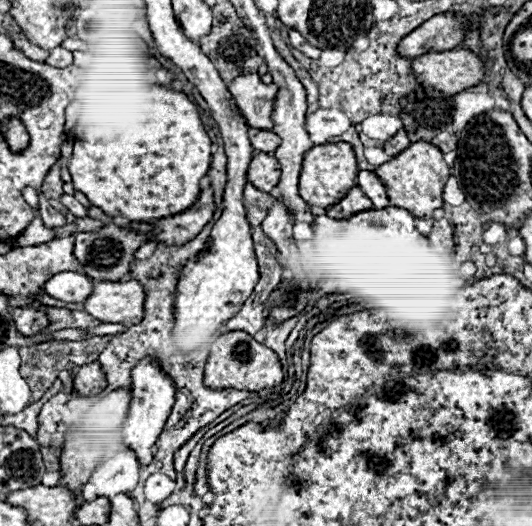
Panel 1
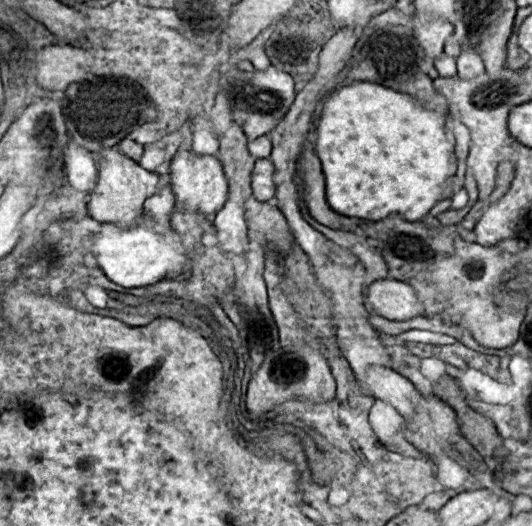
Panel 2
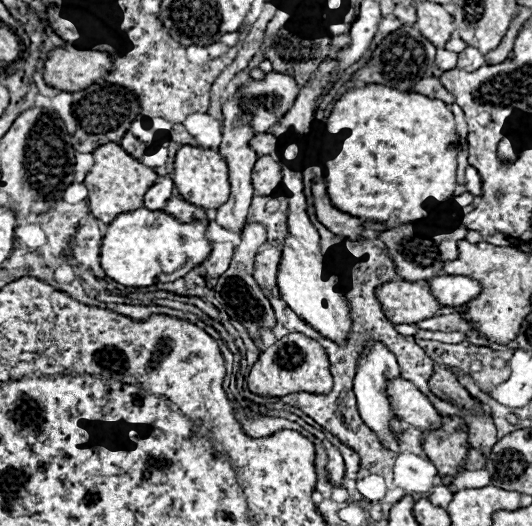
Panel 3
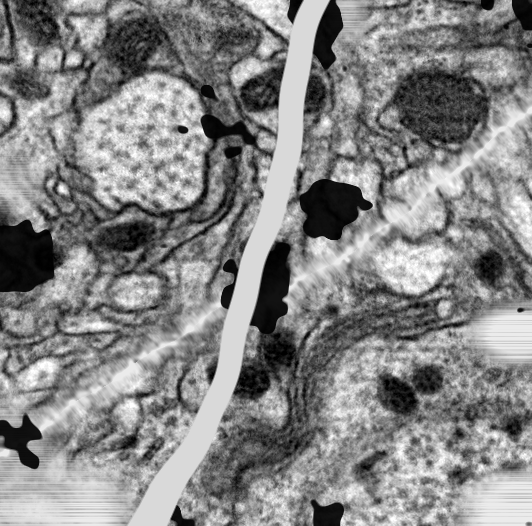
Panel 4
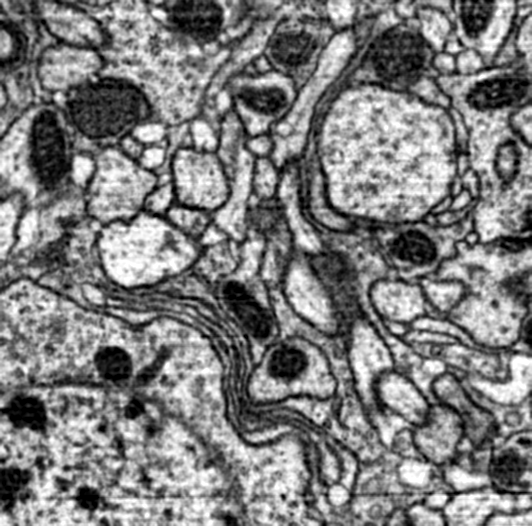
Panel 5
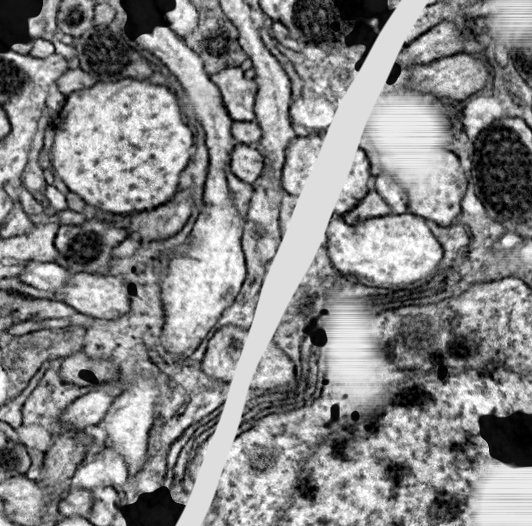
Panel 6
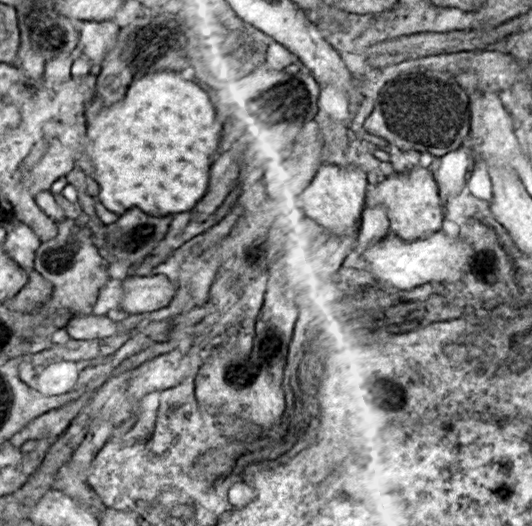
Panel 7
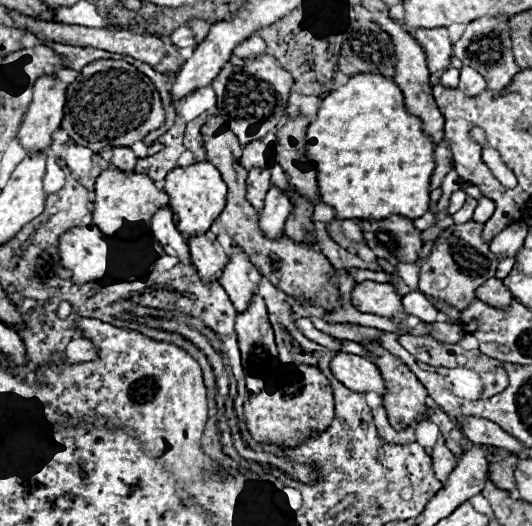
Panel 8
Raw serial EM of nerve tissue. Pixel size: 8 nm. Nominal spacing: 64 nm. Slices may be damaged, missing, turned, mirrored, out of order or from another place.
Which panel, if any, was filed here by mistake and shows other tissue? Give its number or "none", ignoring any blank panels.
none

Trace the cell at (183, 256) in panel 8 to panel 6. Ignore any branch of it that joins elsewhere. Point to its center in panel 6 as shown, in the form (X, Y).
(386, 185)

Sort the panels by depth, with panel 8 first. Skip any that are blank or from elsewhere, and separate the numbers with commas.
8, 7, 4, 2, 5, 3, 1, 6

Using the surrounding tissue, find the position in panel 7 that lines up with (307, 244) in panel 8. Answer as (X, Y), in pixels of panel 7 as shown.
(222, 238)

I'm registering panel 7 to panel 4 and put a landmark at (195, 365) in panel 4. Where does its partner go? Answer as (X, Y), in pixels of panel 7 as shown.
(209, 359)

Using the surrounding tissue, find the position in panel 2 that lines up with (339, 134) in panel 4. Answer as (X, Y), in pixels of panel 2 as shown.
(209, 134)

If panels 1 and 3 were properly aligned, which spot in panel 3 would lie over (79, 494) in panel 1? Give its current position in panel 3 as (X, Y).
(452, 494)

